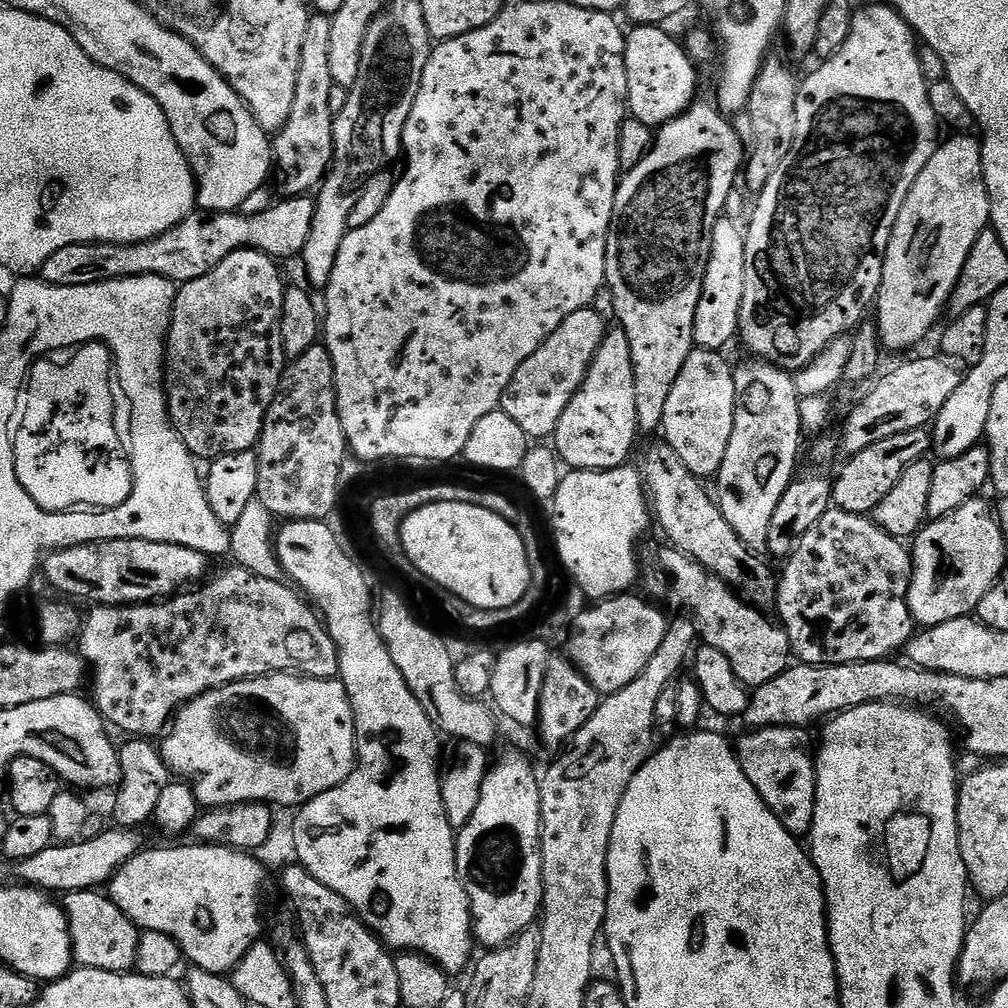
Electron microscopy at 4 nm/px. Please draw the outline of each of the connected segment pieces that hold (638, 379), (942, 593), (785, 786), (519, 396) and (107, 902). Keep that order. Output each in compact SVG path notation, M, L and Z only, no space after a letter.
M693 102L681 116L676 116L669 124L664 124L655 133L652 141L652 148L638 162L638 166L627 169L620 177L620 183L616 186L616 197L614 198L614 214L608 227L608 237L606 238L606 281L607 291L612 291L612 304L616 307L616 316L619 327L623 328L626 338L630 338L630 354L634 362L634 398L636 399L636 409L638 410L639 431L652 432L661 427L664 423L664 411L666 410L666 398L670 398L670 389L674 386L674 381L678 378L678 370L686 362L686 358L692 353L693 332L695 330L695 308L698 306L700 295L703 292L703 278L706 276L707 263L710 262L710 246L712 245L712 235L714 226L720 221L724 208L728 204L728 199L732 196L732 187L741 175L746 164L746 144L740 141L738 133L732 129L732 124L727 115L721 112L715 103L700 104Z
M984 498L966 502L946 518L925 523L914 537L916 545L911 545L910 548L912 581L908 587L910 614L921 629L936 627L948 619L971 617L975 613L978 602L986 598L986 590L993 588L996 579L1000 577L1001 572L1005 571L1004 540L1006 540L1006 533L1000 529L997 513L993 505L991 508Z
M757 728L745 731L740 741L735 741L734 751L740 759L746 778L758 790L758 794L770 806L772 813L786 826L790 835L804 838L812 831L814 806L816 805L816 762L814 759L814 740L808 737L808 728Z
M589 306L570 314L566 322L562 322L550 338L543 340L518 370L514 370L514 378L510 378L510 386L506 386L500 399L499 411L510 414L528 437L551 437L558 426L558 418L562 418L562 410L570 406L570 398L574 398L582 386L606 331L606 323L594 309Z
M100 890L70 892L63 897L62 907L68 915L75 963L82 968L97 968L107 972L131 973L136 967L141 929Z

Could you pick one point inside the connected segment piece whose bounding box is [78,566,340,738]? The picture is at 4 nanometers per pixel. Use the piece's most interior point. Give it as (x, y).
(146, 661)

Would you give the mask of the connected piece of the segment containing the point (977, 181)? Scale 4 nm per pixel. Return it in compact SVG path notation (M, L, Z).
M972 134L951 138L937 147L934 158L918 174L890 234L880 295L874 301L874 322L885 349L900 352L927 338L940 315L945 315L948 299L974 242L978 242L992 219L992 200L982 170L981 141Z

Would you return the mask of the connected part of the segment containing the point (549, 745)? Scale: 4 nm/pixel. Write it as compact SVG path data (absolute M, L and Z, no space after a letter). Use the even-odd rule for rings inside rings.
M553 651L546 662L546 678L534 725L535 731L540 731L540 740L544 743L545 750L551 754L567 748L572 736L578 734L578 730L582 730L590 718L594 718L594 710L598 710L602 699L601 692L576 669L572 657L560 652Z

